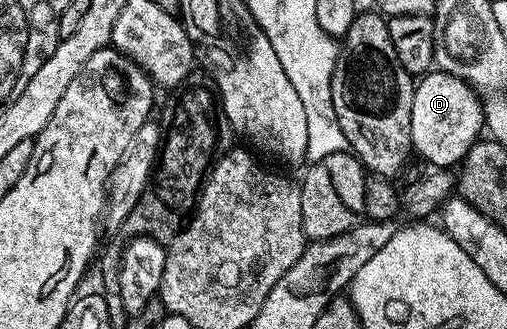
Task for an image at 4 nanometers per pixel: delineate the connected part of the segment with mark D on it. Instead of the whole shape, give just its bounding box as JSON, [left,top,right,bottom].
[411,69,484,169]

